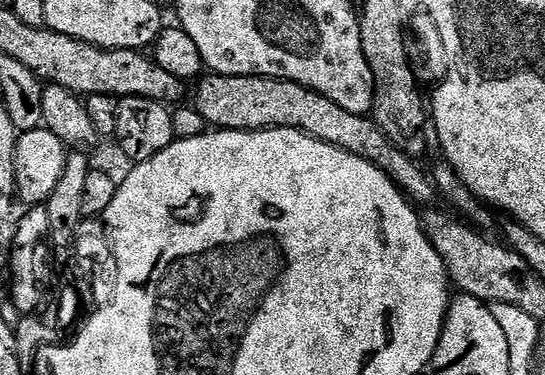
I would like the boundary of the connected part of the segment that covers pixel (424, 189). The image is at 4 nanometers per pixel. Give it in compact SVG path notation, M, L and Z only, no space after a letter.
M211 73L195 87L193 107L207 120L208 126L216 130L236 129L252 133L258 129L300 129L313 139L321 139L373 163L373 167L385 171L385 175L389 175L389 179L393 179L416 206L431 207L440 200L432 174L427 169L423 170L416 158L397 148L385 131L377 127L374 119L353 115L353 111L345 111L345 107L333 103L333 99L325 99L325 95L317 95L317 91L301 87L301 83L261 75Z

